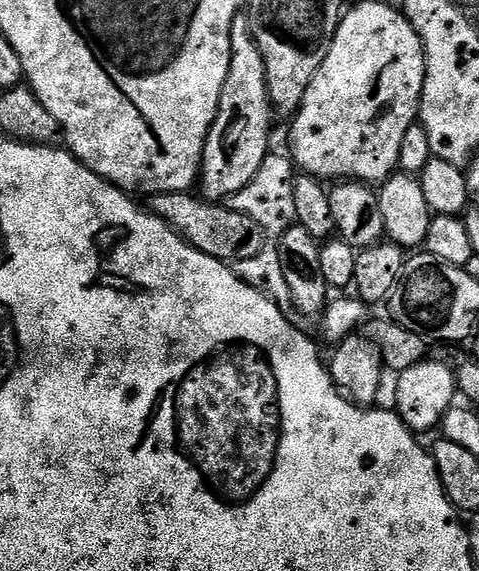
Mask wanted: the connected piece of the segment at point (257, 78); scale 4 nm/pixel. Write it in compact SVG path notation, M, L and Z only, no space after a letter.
M236 16L231 28L231 62L225 87L221 87L219 113L203 148L203 163L199 170L202 196L216 203L230 199L257 175L257 167L269 152L273 106L267 93L267 76L261 51L251 34L246 16Z

